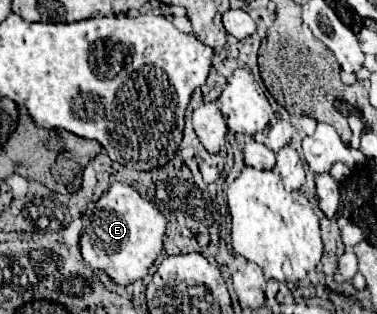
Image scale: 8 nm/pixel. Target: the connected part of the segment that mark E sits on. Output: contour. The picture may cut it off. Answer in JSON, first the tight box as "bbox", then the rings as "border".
{"bbox":[80,184,166,286],"border":[[[114,184],[108,194],[88,206],[80,236],[80,252],[88,266],[102,270],[116,284],[128,286],[148,276],[150,266],[162,252],[164,232],[166,218],[158,208],[154,208],[154,204],[144,200],[128,184]]]}

